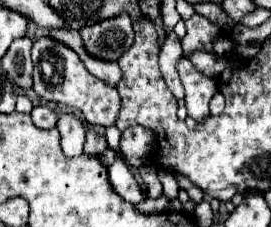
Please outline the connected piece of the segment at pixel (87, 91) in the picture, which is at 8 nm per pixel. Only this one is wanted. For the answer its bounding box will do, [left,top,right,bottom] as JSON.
[33,37,121,125]

